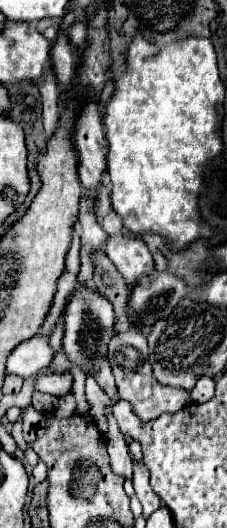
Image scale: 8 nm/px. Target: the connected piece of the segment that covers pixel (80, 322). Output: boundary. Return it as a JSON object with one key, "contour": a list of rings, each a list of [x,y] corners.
{"contour":[[[77,283],[75,291],[69,295],[69,301],[63,313],[63,321],[65,321],[63,353],[87,377],[93,375],[93,371],[99,371],[101,363],[107,361],[107,345],[117,335],[113,305],[99,291],[91,289],[85,283]]]}

